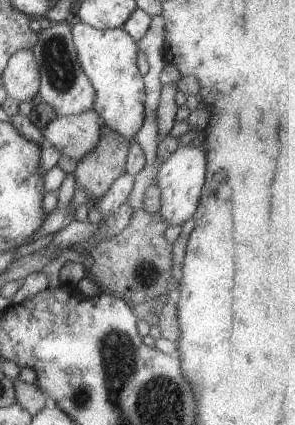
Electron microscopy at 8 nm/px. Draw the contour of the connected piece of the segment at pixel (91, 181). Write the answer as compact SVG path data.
M102 124L101 137L98 139L97 145L76 163L74 170L76 183L79 183L83 190L92 195L93 205L109 191L111 184L118 177L126 173L129 152L130 139Z

